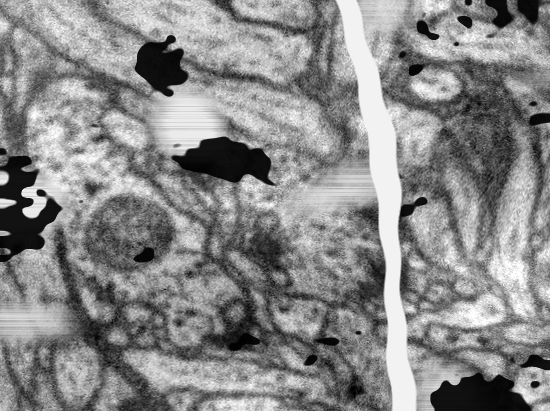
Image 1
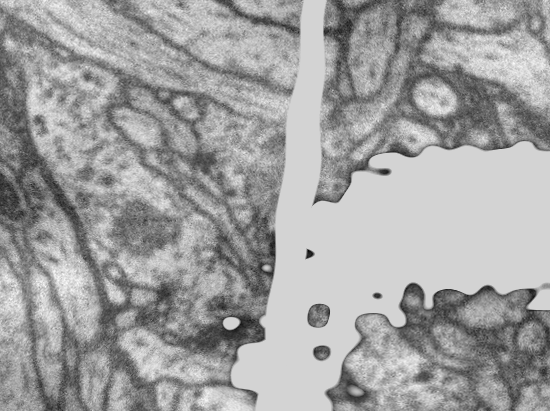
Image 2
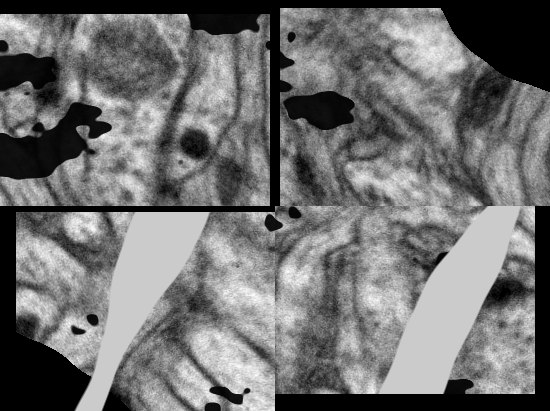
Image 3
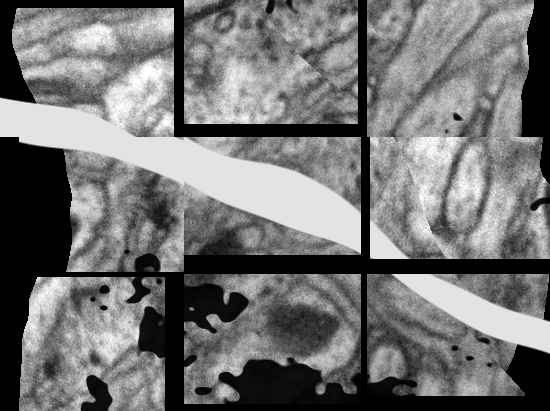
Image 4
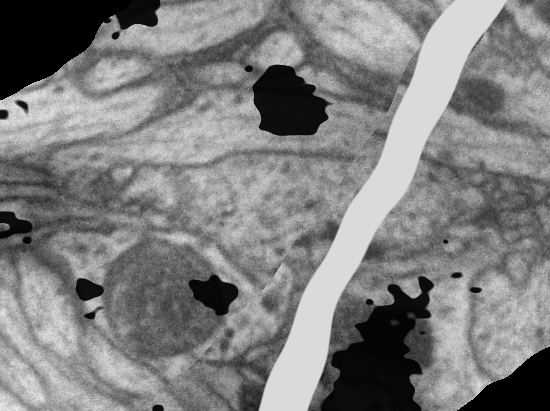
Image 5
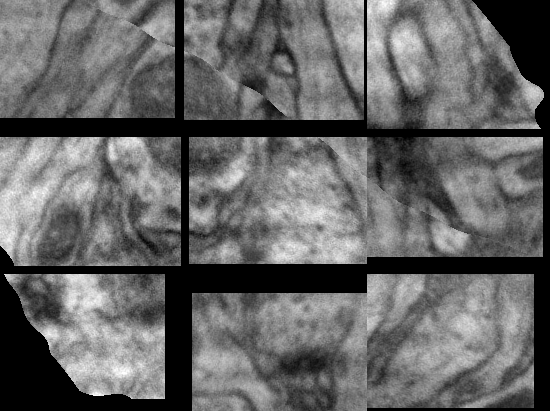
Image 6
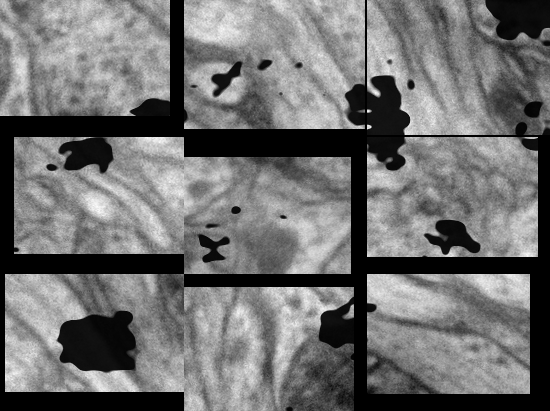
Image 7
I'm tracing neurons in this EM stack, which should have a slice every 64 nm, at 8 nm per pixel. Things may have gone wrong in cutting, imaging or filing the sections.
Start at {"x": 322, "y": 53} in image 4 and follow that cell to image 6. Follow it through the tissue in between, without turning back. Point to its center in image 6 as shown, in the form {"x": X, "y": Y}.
{"x": 246, "y": 2}

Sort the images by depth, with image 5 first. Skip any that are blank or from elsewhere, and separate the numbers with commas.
5, 7, 6, 3, 1, 2, 4

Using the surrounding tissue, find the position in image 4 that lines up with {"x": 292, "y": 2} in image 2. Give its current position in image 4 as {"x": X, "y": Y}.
{"x": 471, "y": 193}

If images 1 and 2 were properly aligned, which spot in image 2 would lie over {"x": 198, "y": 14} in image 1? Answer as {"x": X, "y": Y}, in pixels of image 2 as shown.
{"x": 186, "y": 3}

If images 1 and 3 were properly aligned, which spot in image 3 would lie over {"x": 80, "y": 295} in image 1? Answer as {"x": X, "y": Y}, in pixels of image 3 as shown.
{"x": 190, "y": 35}

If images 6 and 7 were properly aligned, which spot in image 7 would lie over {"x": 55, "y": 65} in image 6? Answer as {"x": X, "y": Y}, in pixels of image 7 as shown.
{"x": 403, "y": 29}

